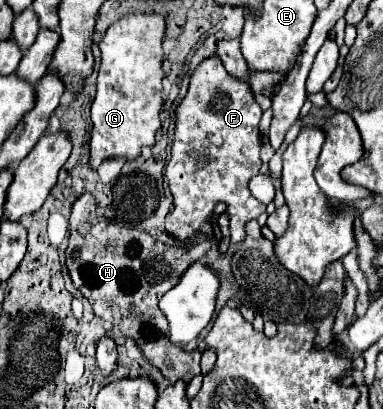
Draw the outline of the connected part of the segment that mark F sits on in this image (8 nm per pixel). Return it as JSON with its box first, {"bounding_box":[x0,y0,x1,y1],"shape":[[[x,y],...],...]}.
{"bounding_box":[166,56,266,242],"shape":[[[218,56],[204,58],[198,68],[190,76],[190,86],[186,96],[176,108],[176,128],[174,128],[174,144],[172,144],[172,156],[166,164],[166,178],[174,196],[174,212],[166,216],[166,230],[180,242],[192,238],[194,234],[204,238],[214,238],[214,228],[210,222],[210,216],[216,208],[216,204],[226,204],[226,214],[230,220],[230,234],[232,242],[244,240],[244,224],[252,218],[258,218],[262,212],[266,212],[266,204],[256,200],[250,190],[248,182],[252,176],[258,174],[262,160],[260,160],[260,118],[262,108],[256,104],[254,92],[250,84],[244,84],[244,80],[232,80],[228,72],[224,72],[224,64],[220,64]]]}

